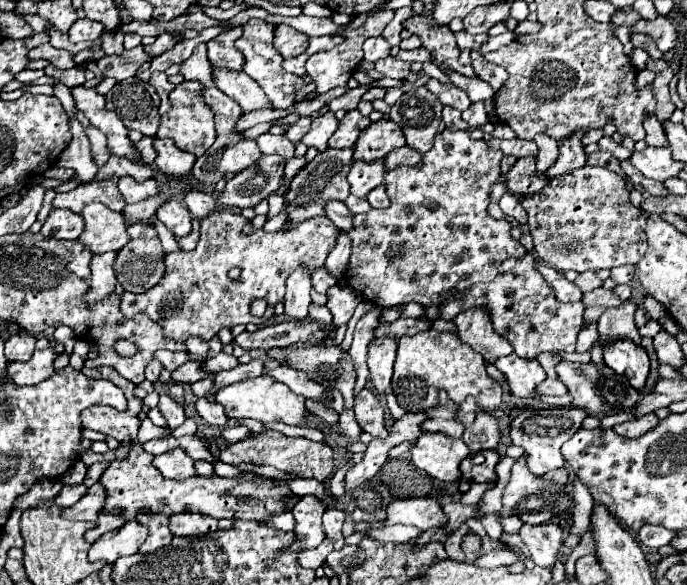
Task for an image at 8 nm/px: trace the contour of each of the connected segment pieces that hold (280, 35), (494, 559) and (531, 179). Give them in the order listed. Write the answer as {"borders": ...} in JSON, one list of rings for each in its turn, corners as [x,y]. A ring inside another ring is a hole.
{"borders":[[[[278,24],[276,36],[274,36],[274,46],[278,48],[278,52],[284,58],[294,58],[294,56],[300,56],[302,52],[306,52],[308,38],[310,38],[308,34],[302,34],[288,24]]],[[[509,550],[492,551],[475,560],[475,564],[484,568],[495,568],[501,565],[512,565],[518,560],[517,555]]],[[[536,158],[518,160],[506,174],[508,192],[512,192],[514,196],[530,196],[536,190],[542,190],[548,184],[548,178],[546,174],[536,174],[534,166],[536,166]]]]}

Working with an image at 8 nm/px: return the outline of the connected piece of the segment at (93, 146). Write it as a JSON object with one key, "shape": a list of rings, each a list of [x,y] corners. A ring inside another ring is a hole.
{"shape":[[[89,125],[85,133],[90,142],[91,155],[98,167],[104,165],[111,156],[111,151],[107,145],[106,135],[94,126]]]}

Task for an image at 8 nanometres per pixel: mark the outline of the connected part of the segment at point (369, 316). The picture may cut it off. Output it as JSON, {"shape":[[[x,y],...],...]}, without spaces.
{"shape":[[[374,306],[370,312],[366,312],[354,330],[354,342],[350,346],[350,356],[354,362],[354,370],[356,370],[356,386],[354,386],[354,394],[360,394],[362,388],[366,386],[366,378],[368,378],[368,366],[366,366],[366,350],[370,344],[370,338],[374,338],[374,330],[380,324],[380,314],[382,310],[378,310],[378,306]]]}

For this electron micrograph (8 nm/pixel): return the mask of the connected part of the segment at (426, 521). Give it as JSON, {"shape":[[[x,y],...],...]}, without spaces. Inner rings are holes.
{"shape":[[[406,498],[394,500],[388,506],[386,524],[410,524],[420,530],[446,524],[446,516],[436,498]]]}

